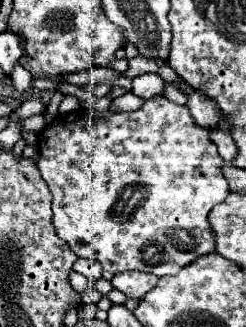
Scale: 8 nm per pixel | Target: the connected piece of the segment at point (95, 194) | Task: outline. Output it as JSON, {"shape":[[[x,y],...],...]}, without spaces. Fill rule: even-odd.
{"shape":[[[154,96],[150,100],[144,100],[144,104],[134,112],[112,112],[112,110],[96,112],[92,108],[82,106],[76,112],[56,116],[54,122],[50,126],[46,126],[38,136],[38,146],[40,146],[38,166],[40,166],[42,178],[46,180],[50,192],[52,192],[52,212],[54,212],[52,222],[54,222],[56,234],[62,240],[68,242],[68,246],[72,248],[72,252],[76,256],[98,260],[102,264],[102,268],[110,270],[110,272],[140,270],[140,272],[150,272],[150,274],[156,274],[156,276],[178,274],[184,266],[188,266],[188,262],[194,262],[200,256],[214,252],[216,250],[216,238],[214,238],[214,232],[210,228],[208,214],[210,214],[212,202],[222,202],[228,196],[230,188],[228,188],[226,178],[222,176],[224,160],[220,158],[218,148],[212,142],[210,134],[212,134],[210,128],[202,128],[194,122],[188,106],[178,106],[164,96]]]}

